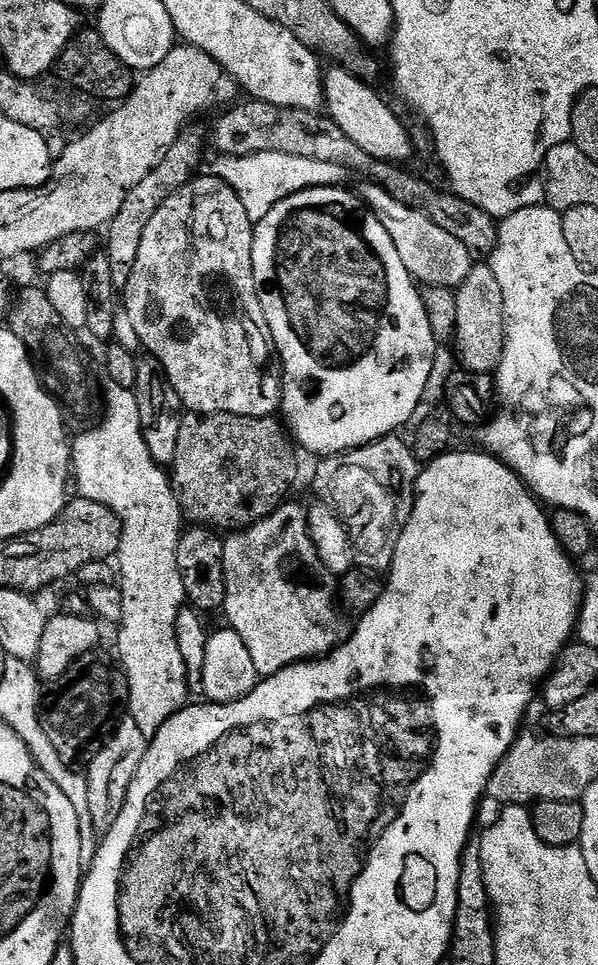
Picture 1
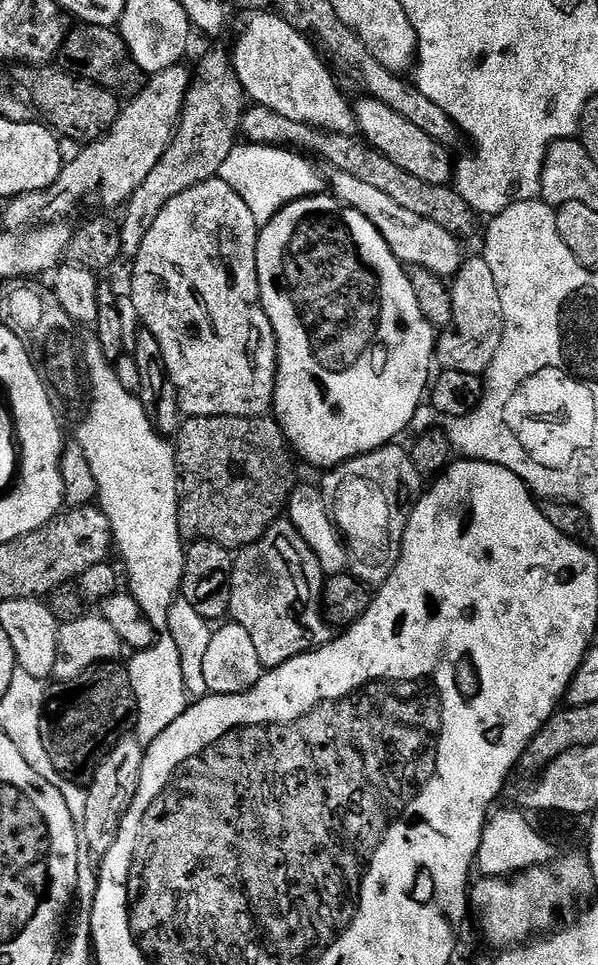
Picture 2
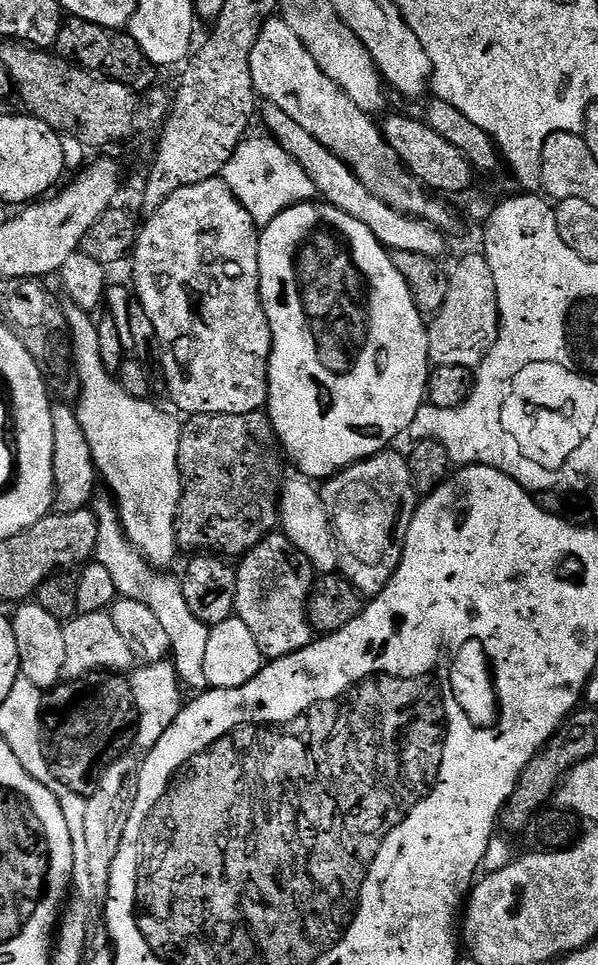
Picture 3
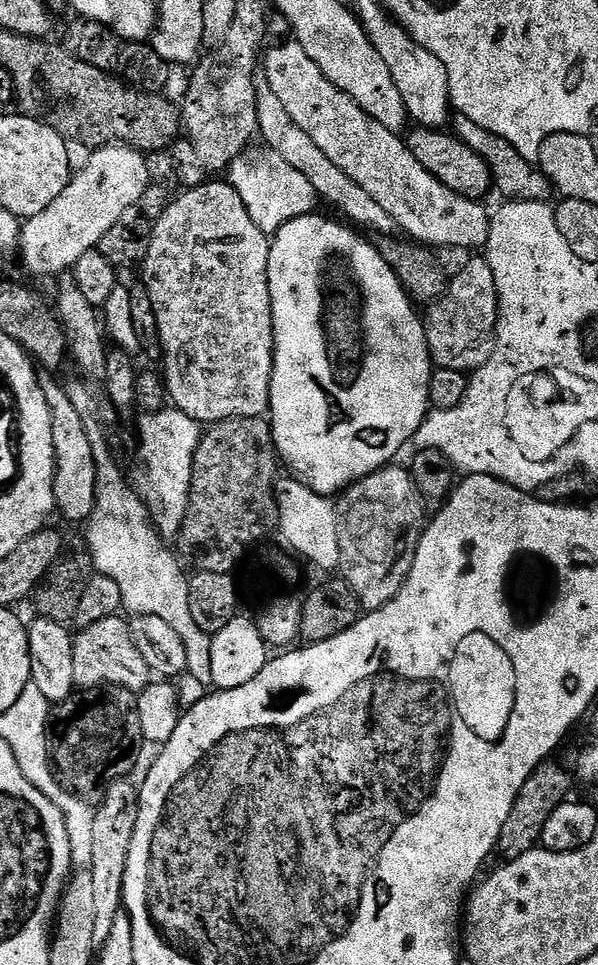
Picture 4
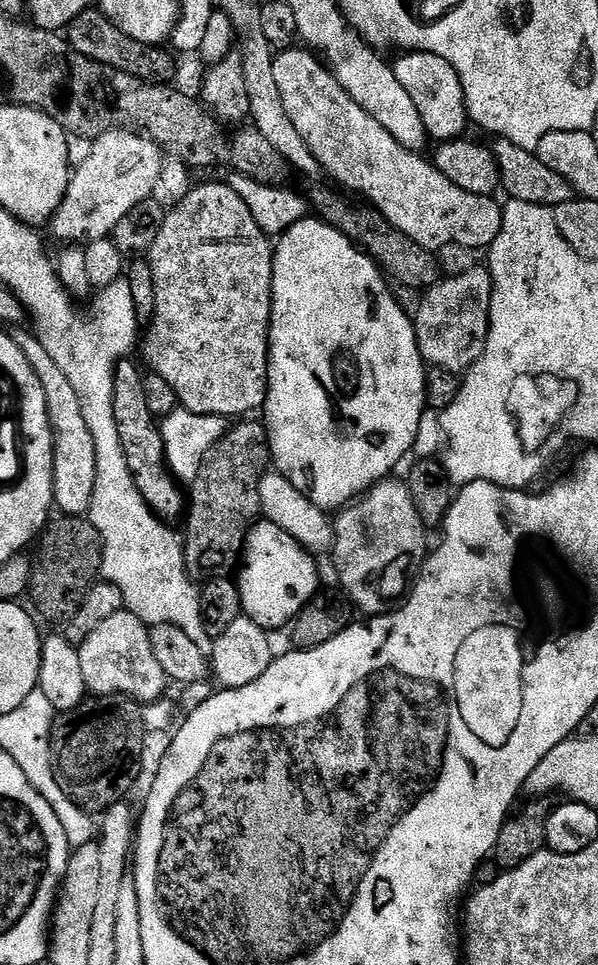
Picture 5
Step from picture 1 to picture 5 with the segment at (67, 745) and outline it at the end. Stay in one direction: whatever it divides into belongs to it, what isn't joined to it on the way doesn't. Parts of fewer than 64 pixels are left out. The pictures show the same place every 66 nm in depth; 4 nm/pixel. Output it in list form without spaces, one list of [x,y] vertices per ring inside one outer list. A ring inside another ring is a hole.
[[[96,696],[95,698],[85,699],[82,707],[75,712],[66,712],[57,715],[52,726],[52,758],[56,766],[56,777],[62,786],[62,790],[66,790],[66,794],[77,804],[83,812],[89,814],[102,814],[110,806],[121,803],[125,799],[124,796],[132,788],[132,783],[140,776],[140,763],[144,760],[144,736],[146,737],[146,729],[144,727],[144,709],[131,696]]]

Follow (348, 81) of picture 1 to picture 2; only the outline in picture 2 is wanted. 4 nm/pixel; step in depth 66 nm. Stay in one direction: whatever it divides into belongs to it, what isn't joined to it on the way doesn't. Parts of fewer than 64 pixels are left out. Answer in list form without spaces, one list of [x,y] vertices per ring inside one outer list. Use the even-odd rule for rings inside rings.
[[[371,98],[363,99],[355,101],[354,111],[359,135],[366,141],[368,147],[390,158],[394,166],[402,166],[406,174],[414,174],[414,178],[422,178],[422,182],[446,185],[453,183],[454,156],[448,153],[451,151],[445,145],[430,138],[426,130],[418,130],[414,122],[406,122],[406,118],[402,118],[402,114],[398,114],[395,110],[390,110],[390,106]]]

